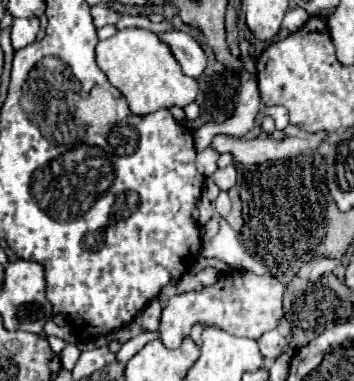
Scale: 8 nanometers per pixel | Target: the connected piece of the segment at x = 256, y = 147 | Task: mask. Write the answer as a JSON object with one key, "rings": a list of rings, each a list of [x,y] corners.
{"rings":[[[324,131],[316,133],[316,135],[310,135],[306,139],[300,139],[300,137],[234,139],[234,137],[228,137],[228,135],[216,135],[212,139],[210,147],[216,149],[218,153],[230,153],[232,157],[236,157],[238,163],[248,167],[252,163],[284,159],[284,157],[296,155],[304,149],[316,149],[324,141],[324,137],[326,137]]]}

